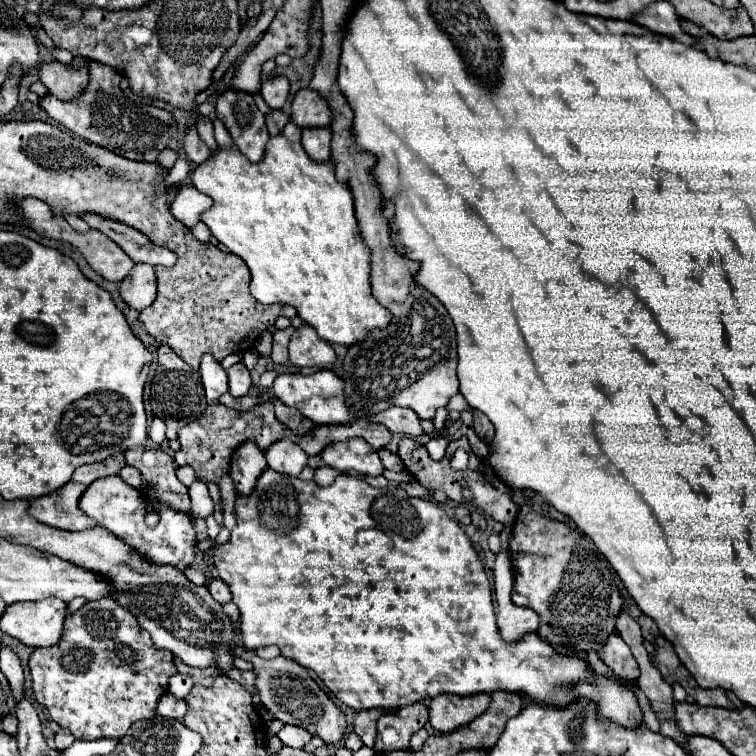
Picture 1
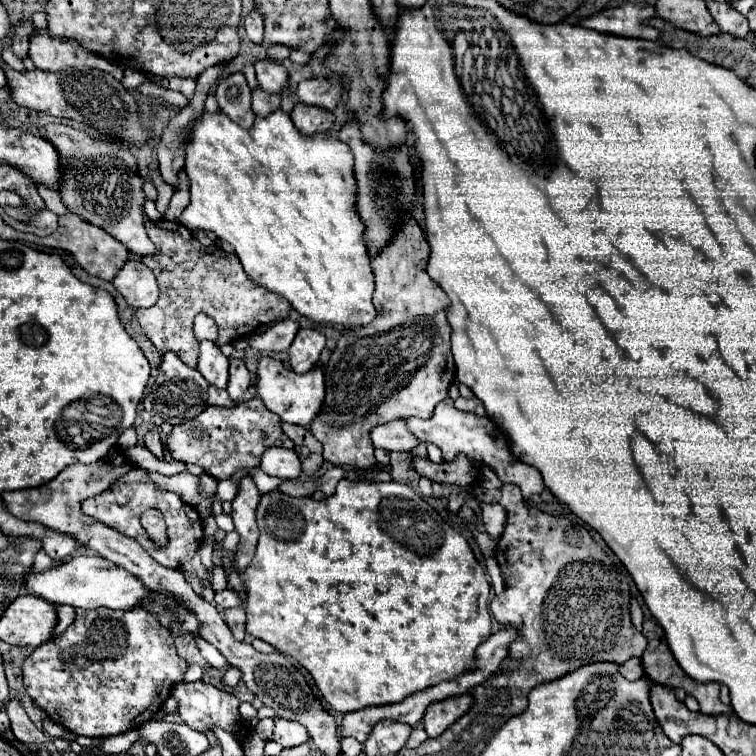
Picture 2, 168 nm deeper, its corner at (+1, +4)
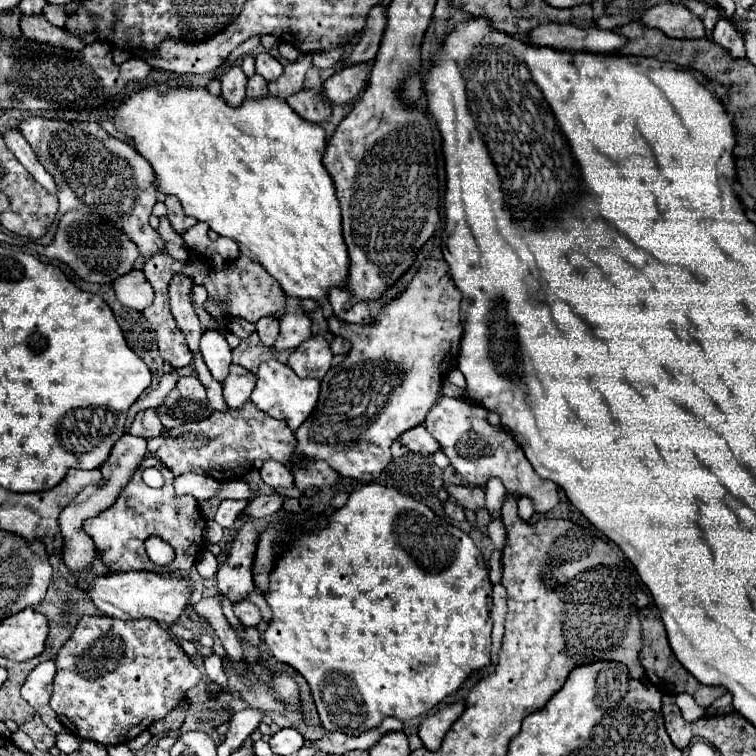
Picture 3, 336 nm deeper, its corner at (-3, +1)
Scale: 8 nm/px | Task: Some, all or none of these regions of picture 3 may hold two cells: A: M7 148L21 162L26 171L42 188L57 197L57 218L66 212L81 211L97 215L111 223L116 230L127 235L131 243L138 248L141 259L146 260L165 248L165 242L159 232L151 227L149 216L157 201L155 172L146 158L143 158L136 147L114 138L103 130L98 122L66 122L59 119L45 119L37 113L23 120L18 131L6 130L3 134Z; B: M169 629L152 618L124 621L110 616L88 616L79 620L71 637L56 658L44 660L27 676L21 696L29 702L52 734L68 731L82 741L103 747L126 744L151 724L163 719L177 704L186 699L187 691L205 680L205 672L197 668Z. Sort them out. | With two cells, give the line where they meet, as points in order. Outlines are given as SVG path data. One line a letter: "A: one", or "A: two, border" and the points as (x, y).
A: two, border (19, 130), (35, 153), (38, 161), (52, 178), (56, 185), (56, 194)
B: two, border (56, 658), (49, 705), (56, 713), (58, 720), (65, 730)

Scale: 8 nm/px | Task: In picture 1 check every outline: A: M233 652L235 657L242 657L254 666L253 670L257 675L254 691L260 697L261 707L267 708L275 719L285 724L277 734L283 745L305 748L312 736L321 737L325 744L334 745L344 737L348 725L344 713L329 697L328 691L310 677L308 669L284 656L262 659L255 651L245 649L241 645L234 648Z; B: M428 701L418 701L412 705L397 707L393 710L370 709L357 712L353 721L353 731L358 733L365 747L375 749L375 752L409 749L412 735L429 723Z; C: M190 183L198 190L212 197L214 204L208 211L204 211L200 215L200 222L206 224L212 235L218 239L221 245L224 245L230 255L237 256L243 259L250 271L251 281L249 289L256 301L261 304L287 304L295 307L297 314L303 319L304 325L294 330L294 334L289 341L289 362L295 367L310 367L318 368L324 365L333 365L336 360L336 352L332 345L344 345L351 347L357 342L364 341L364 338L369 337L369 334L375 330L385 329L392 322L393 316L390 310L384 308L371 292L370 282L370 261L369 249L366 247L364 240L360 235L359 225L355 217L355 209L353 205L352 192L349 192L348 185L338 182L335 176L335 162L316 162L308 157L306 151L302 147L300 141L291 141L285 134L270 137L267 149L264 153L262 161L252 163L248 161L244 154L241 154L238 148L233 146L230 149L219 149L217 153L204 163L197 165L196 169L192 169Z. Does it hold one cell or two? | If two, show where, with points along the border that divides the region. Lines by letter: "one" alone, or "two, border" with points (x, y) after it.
A: two, border (285, 724), (302, 726), (313, 735)
B: two, border (385, 710), (376, 721), (376, 738), (373, 747)
C: two, border (304, 324), (309, 324), (321, 338), (332, 344)

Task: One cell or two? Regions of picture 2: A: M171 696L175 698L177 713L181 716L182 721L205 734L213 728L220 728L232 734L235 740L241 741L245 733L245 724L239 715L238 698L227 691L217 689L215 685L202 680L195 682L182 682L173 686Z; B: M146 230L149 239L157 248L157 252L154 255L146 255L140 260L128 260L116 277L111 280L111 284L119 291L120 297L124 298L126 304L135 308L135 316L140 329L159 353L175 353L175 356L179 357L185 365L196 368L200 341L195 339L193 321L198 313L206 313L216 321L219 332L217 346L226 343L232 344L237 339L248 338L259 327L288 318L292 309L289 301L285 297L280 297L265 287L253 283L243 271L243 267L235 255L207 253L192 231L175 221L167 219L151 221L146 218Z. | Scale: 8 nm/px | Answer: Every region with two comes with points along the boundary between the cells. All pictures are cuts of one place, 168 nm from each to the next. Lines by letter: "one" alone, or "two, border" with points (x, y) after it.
A: one
B: two, border (139, 260), (154, 275), (159, 294), (152, 305), (135, 309)

